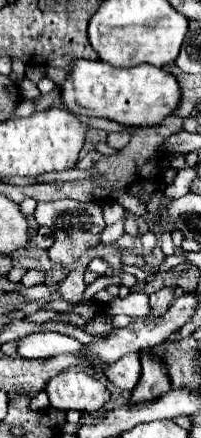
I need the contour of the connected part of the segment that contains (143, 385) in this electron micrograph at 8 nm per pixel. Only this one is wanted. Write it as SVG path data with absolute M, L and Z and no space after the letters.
M141 353L141 365L143 365L141 379L129 399L129 403L133 405L139 405L143 401L155 401L155 397L161 397L163 393L171 391L167 369L163 367L161 361L157 361L155 355L149 357L147 353Z

